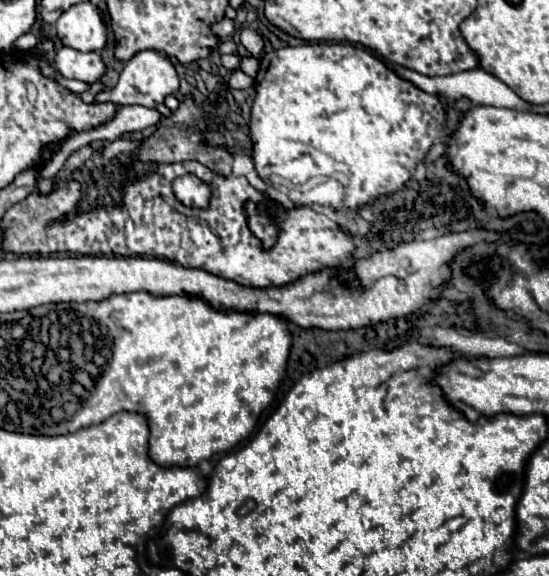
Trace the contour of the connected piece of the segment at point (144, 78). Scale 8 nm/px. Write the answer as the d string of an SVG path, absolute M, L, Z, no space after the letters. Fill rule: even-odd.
M141 50L137 52L131 60L125 62L121 74L119 74L119 84L111 90L105 92L107 100L113 100L115 104L141 104L147 108L155 108L157 104L163 102L165 96L175 94L179 90L179 76L169 60L169 56L159 54L155 50Z

